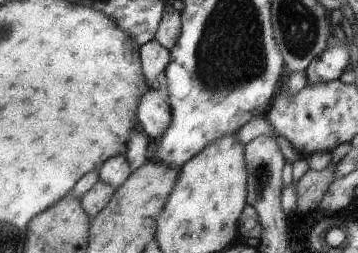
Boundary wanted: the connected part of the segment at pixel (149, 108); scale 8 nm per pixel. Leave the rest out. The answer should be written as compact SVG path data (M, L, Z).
M150 87L148 93L142 95L137 108L137 119L139 129L151 139L160 137L170 126L171 110L164 97L160 95L160 91Z

